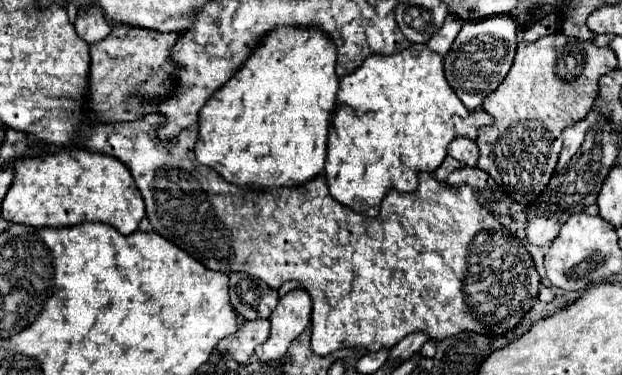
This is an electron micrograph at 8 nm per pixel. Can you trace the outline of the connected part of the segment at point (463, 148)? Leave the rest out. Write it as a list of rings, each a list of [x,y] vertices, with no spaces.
[[[455,137],[449,145],[449,155],[467,167],[475,167],[477,159],[479,159],[477,143],[471,139],[465,139],[465,137]]]

